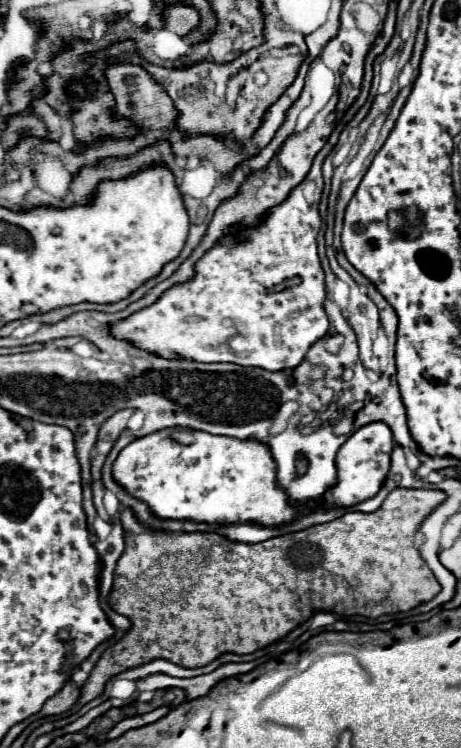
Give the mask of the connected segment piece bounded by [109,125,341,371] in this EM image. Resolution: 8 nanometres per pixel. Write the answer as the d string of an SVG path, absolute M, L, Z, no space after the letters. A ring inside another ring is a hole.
M341 125L333 131L333 135L329 137L327 145L317 153L315 161L313 161L313 167L311 171L307 173L307 177L287 195L287 199L275 207L271 207L267 213L265 213L265 219L259 221L257 225L241 225L239 231L235 235L225 235L223 239L219 239L197 263L195 263L195 275L193 279L185 281L185 283L179 283L179 285L173 285L171 289L167 289L153 305L137 311L137 313L131 313L127 319L121 319L117 323L111 323L109 325L109 331L115 339L121 339L121 341L129 341L133 347L137 349L143 349L147 353L153 353L157 357L163 357L163 359L187 359L187 361L199 361L199 363L219 363L219 361L227 361L227 363L237 363L237 365L249 365L249 367L261 367L265 371L283 371L283 369L295 369L297 365L301 365L301 361L305 359L309 347L323 339L329 331L329 319L327 319L327 313L323 309L323 301L325 301L325 273L323 273L323 267L319 263L319 255L317 255L317 233L319 233L319 227L321 227L321 217L319 217L319 199L321 199L321 191L323 191L323 177L321 177L321 165L327 157L327 153L335 147L337 143L337 137L339 137L339 131L341 131Z

